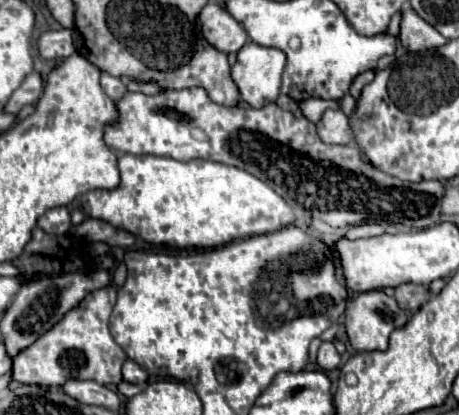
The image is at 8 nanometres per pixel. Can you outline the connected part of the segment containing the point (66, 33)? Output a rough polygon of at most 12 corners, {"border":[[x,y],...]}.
{"border":[[48,30],[38,38],[44,60],[74,52],[72,30]]}

